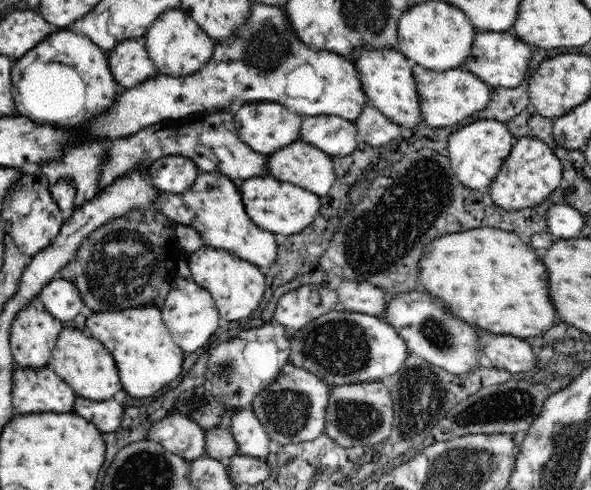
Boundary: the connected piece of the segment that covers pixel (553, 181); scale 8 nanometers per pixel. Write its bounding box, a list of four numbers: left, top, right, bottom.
[487,137,562,211]

